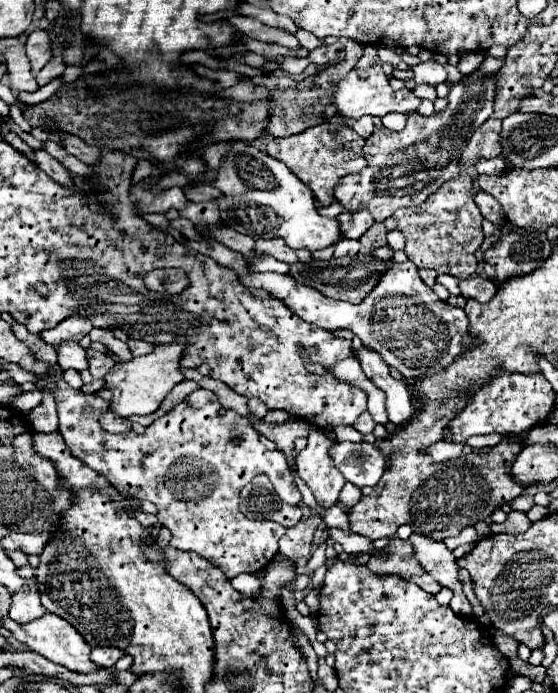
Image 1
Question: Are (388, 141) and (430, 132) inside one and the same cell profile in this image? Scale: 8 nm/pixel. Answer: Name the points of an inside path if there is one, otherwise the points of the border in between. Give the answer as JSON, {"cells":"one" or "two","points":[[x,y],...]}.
{"cells":"one","points":[[403,144],[425,132]]}

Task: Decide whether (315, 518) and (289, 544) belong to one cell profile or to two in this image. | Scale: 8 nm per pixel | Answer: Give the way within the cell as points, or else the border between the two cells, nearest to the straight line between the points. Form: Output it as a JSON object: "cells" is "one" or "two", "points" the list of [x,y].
{"cells":"one","points":[[294,544]]}

